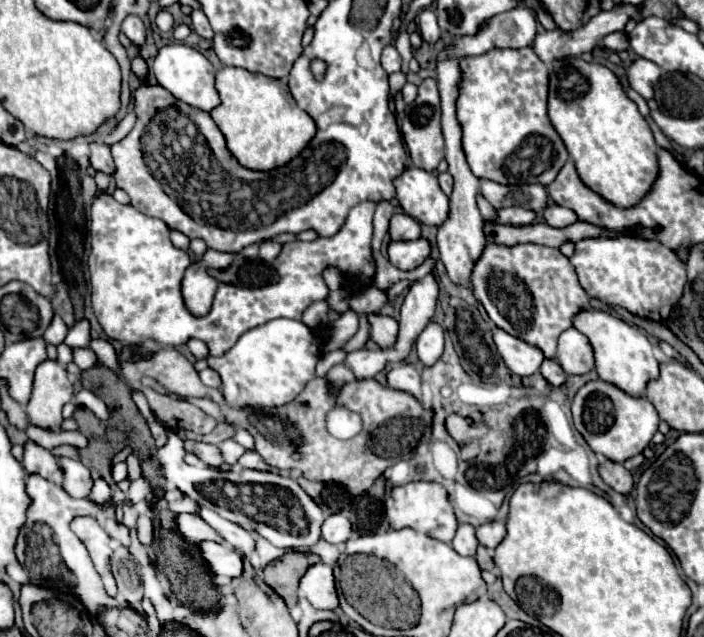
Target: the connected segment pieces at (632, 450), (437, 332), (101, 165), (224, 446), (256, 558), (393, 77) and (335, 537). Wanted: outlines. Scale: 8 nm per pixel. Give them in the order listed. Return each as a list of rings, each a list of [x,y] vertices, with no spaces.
[[[593,380],[581,386],[573,398],[571,410],[575,428],[583,434],[589,448],[595,454],[603,454],[605,458],[617,462],[625,462],[627,458],[641,454],[659,426],[657,410],[647,398],[627,396],[623,390],[603,380]]]
[[[429,322],[427,328],[421,332],[421,336],[417,338],[417,356],[419,362],[429,368],[433,366],[443,354],[443,328],[441,324]]]
[[[91,142],[91,166],[95,170],[101,170],[105,174],[113,174],[115,172],[115,164],[113,164],[113,156],[107,144],[99,144],[99,142]]]
[[[225,440],[225,442],[221,442],[221,452],[223,452],[227,464],[235,464],[243,456],[245,448],[235,440]]]
[[[260,538],[256,541],[255,552],[253,552],[253,556],[251,556],[251,564],[253,564],[257,570],[263,570],[271,560],[283,556],[285,552],[289,552],[289,550],[285,550],[285,548],[275,548],[275,546],[269,544],[267,540]]]
[[[401,71],[389,75],[390,96],[393,101],[397,92],[402,89],[406,82],[406,75]]]
[[[331,514],[325,522],[323,522],[323,528],[321,528],[321,534],[323,534],[323,540],[331,542],[331,544],[341,544],[341,542],[347,542],[349,536],[351,536],[353,528],[351,528],[351,522],[347,516],[343,514]]]

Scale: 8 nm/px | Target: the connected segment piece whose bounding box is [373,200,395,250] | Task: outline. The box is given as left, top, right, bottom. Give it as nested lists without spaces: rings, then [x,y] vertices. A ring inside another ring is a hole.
[[[381,200],[377,203],[375,208],[375,218],[373,218],[373,226],[375,226],[375,234],[373,234],[373,248],[379,250],[381,248],[381,240],[387,232],[387,224],[389,224],[389,218],[394,214],[394,206],[390,201]]]

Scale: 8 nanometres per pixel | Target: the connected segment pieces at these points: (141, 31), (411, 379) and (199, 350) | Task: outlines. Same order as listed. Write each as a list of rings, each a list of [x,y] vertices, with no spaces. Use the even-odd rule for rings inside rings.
[[[127,16],[127,18],[123,20],[121,30],[127,34],[127,38],[131,40],[131,44],[137,46],[137,48],[141,48],[141,46],[145,44],[145,40],[147,40],[145,24],[143,24],[143,20],[141,20],[139,16]]]
[[[397,364],[387,372],[387,384],[395,390],[405,390],[411,392],[415,398],[421,398],[421,380],[419,380],[419,370],[409,364]]]
[[[189,340],[187,346],[189,346],[191,354],[193,354],[197,360],[203,360],[203,358],[209,356],[209,348],[207,348],[207,344],[205,344],[203,340]]]

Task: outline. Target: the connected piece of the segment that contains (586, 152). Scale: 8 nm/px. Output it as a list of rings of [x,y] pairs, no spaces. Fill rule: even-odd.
[[[581,56],[555,60],[549,74],[549,120],[573,158],[581,180],[607,202],[619,208],[629,208],[649,192],[657,178],[657,144],[637,104],[625,94],[619,78],[607,66],[585,62]]]

